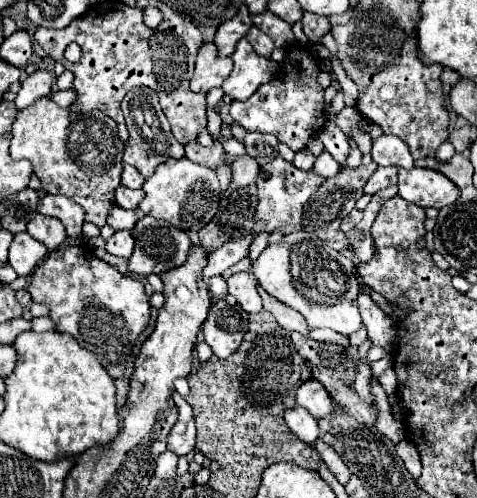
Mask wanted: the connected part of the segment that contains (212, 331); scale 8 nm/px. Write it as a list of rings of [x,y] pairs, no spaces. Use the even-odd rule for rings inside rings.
[[[221,298],[211,306],[209,316],[203,324],[203,336],[215,356],[231,356],[239,348],[245,332],[247,312],[239,304],[231,306]]]

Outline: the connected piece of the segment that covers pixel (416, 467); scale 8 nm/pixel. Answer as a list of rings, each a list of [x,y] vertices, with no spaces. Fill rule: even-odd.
[[[403,438],[403,440],[397,444],[397,452],[399,452],[399,456],[403,458],[407,470],[413,474],[413,478],[419,480],[419,478],[421,478],[421,468],[423,468],[423,464],[421,464],[421,456],[419,456],[417,446],[415,446],[409,438]]]

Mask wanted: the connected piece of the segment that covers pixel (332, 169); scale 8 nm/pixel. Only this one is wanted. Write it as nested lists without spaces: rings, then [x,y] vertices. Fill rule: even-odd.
[[[325,150],[321,156],[317,156],[315,166],[313,166],[313,172],[315,172],[315,174],[319,174],[323,180],[333,178],[339,170],[341,170],[341,166],[333,160],[333,156],[331,156],[327,150]]]

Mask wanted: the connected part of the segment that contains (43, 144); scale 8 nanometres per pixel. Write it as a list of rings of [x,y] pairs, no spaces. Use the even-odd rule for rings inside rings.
[[[41,98],[25,110],[19,110],[17,120],[13,124],[13,140],[11,140],[11,158],[21,160],[27,158],[33,162],[33,172],[41,178],[43,190],[47,194],[63,194],[75,200],[85,210],[85,222],[93,222],[99,228],[105,226],[109,210],[115,206],[115,188],[121,184],[123,170],[123,142],[117,134],[117,124],[103,112],[69,112],[67,108],[57,106],[49,98]],[[71,126],[71,156],[67,150],[67,136]]]

